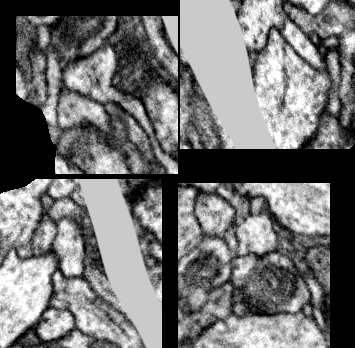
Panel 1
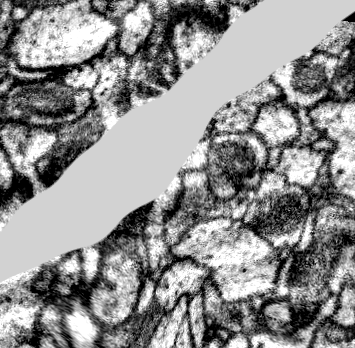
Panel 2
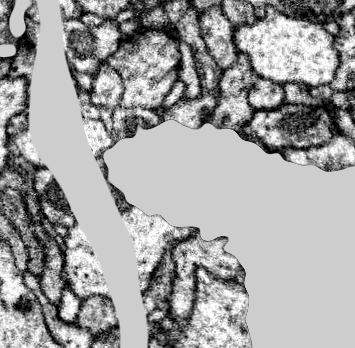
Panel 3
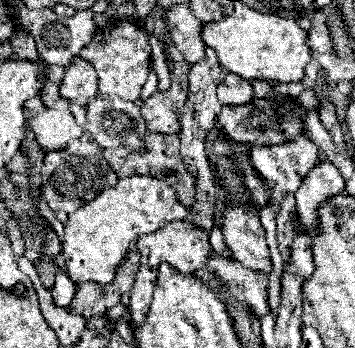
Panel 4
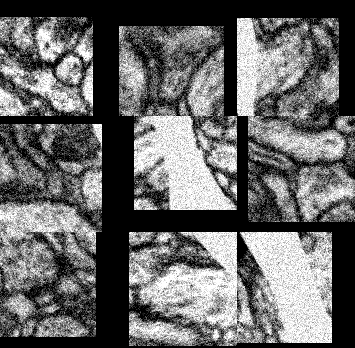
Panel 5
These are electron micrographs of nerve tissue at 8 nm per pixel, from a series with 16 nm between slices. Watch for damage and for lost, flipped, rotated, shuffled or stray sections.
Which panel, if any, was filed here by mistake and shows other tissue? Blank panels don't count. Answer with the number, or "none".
none

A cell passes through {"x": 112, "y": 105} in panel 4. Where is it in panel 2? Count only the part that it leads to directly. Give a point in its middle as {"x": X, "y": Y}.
{"x": 241, "y": 160}

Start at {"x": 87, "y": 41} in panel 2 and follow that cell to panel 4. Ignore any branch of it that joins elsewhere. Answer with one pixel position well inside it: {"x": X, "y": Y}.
{"x": 258, "y": 46}

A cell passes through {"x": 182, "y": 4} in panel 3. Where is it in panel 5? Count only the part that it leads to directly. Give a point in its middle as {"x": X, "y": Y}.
{"x": 88, "y": 278}

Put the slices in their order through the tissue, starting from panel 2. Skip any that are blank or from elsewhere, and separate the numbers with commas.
2, 1, 4, 3, 5

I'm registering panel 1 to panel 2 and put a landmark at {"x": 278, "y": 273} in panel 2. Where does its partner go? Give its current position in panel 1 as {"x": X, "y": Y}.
{"x": 319, "y": 331}

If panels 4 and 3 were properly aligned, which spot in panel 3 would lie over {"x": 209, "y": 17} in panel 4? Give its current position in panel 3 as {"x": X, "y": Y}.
{"x": 243, "y": 21}

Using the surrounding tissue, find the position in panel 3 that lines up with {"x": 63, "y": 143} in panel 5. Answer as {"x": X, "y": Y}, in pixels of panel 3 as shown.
{"x": 60, "y": 200}

